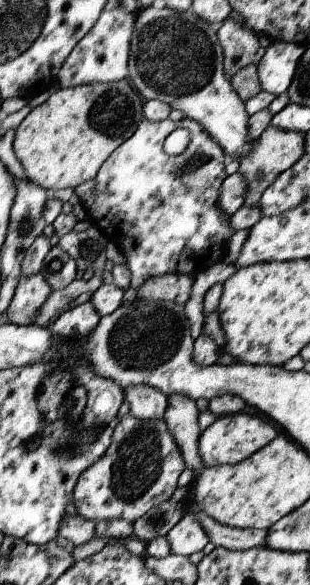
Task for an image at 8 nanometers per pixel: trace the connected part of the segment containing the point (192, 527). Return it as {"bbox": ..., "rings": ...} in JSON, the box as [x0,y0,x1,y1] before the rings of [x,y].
{"bbox":[165,511,210,557],"rings":[[[187,511],[165,536],[168,538],[171,553],[184,557],[202,551],[210,541],[197,516],[191,511]]]}

